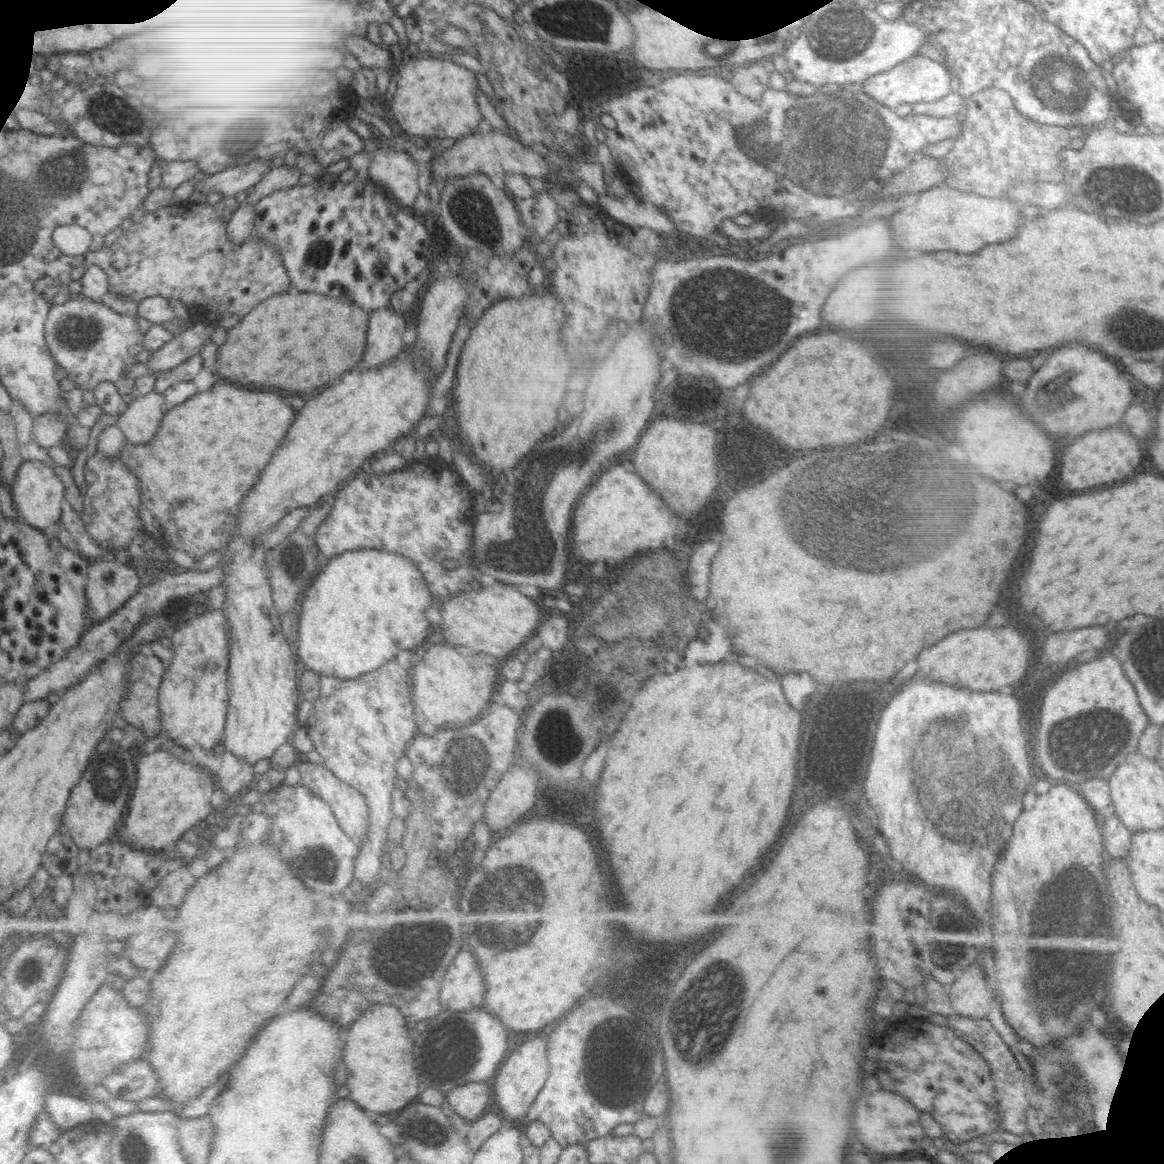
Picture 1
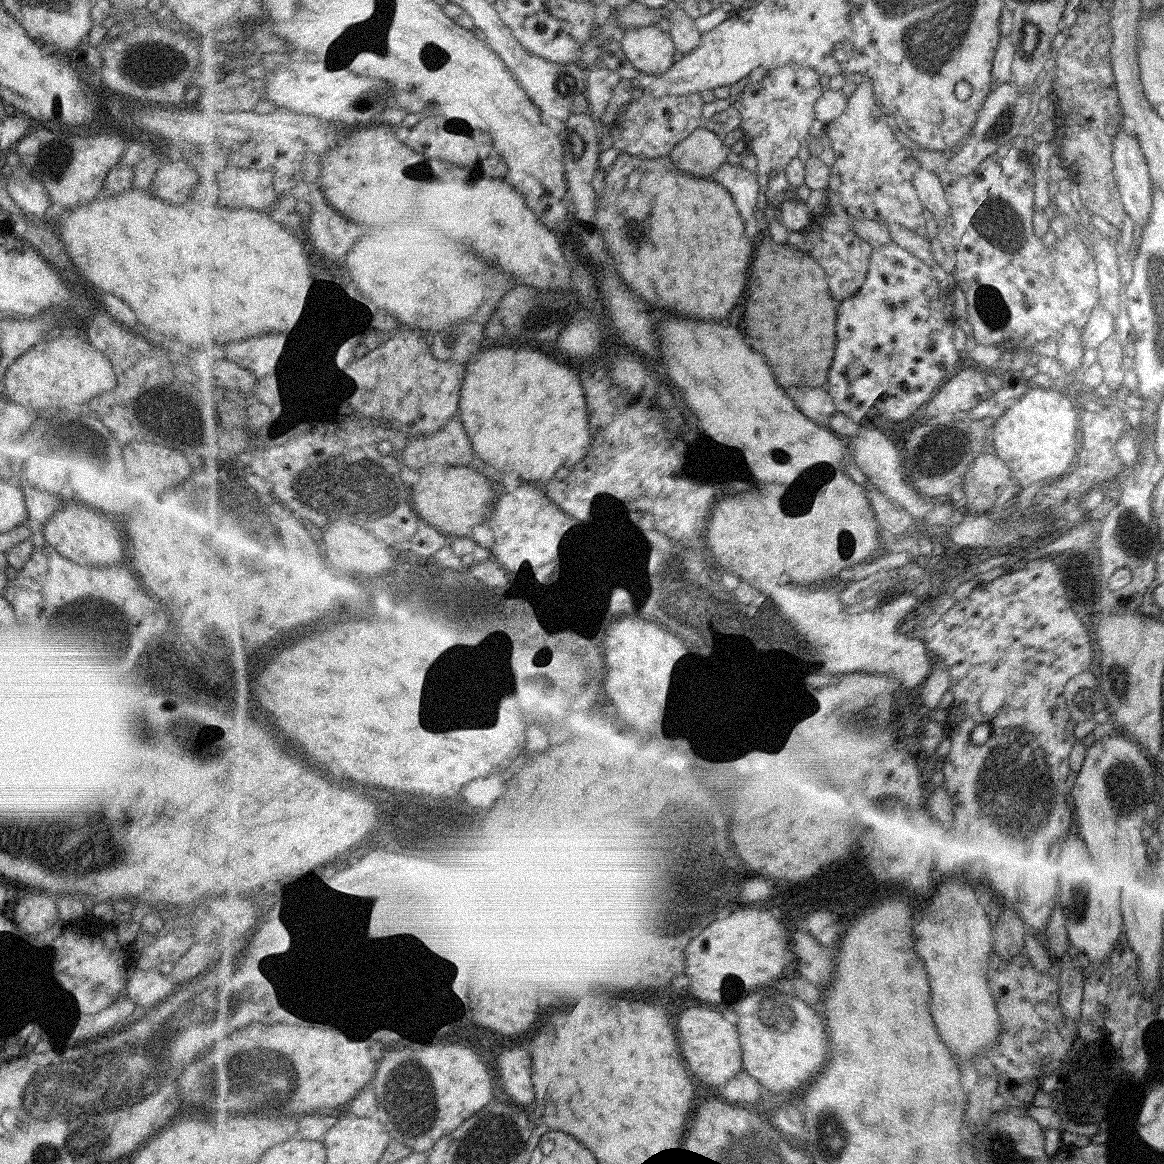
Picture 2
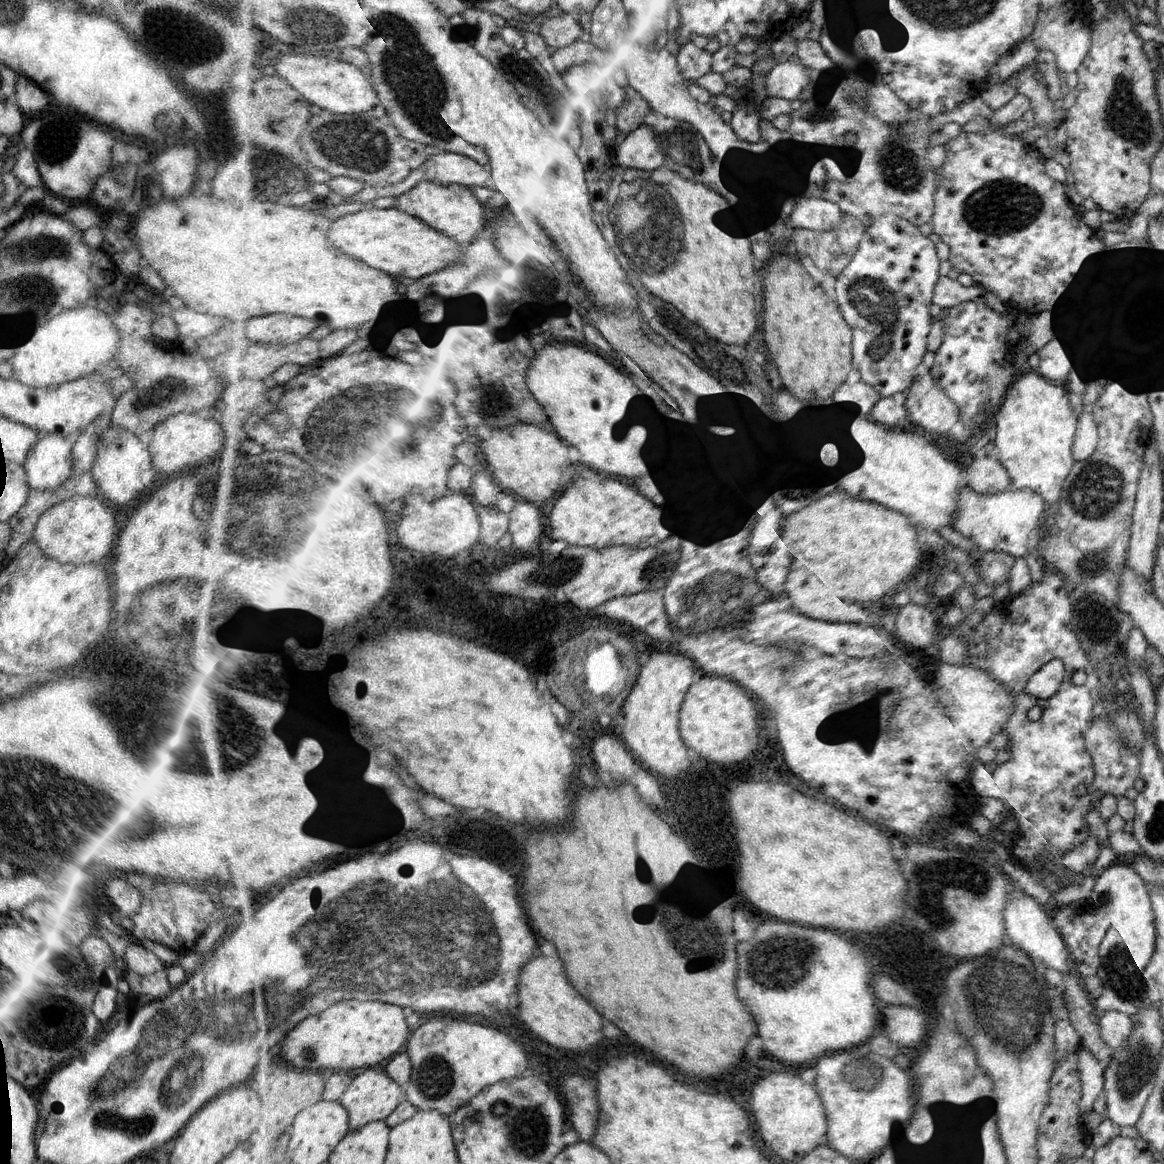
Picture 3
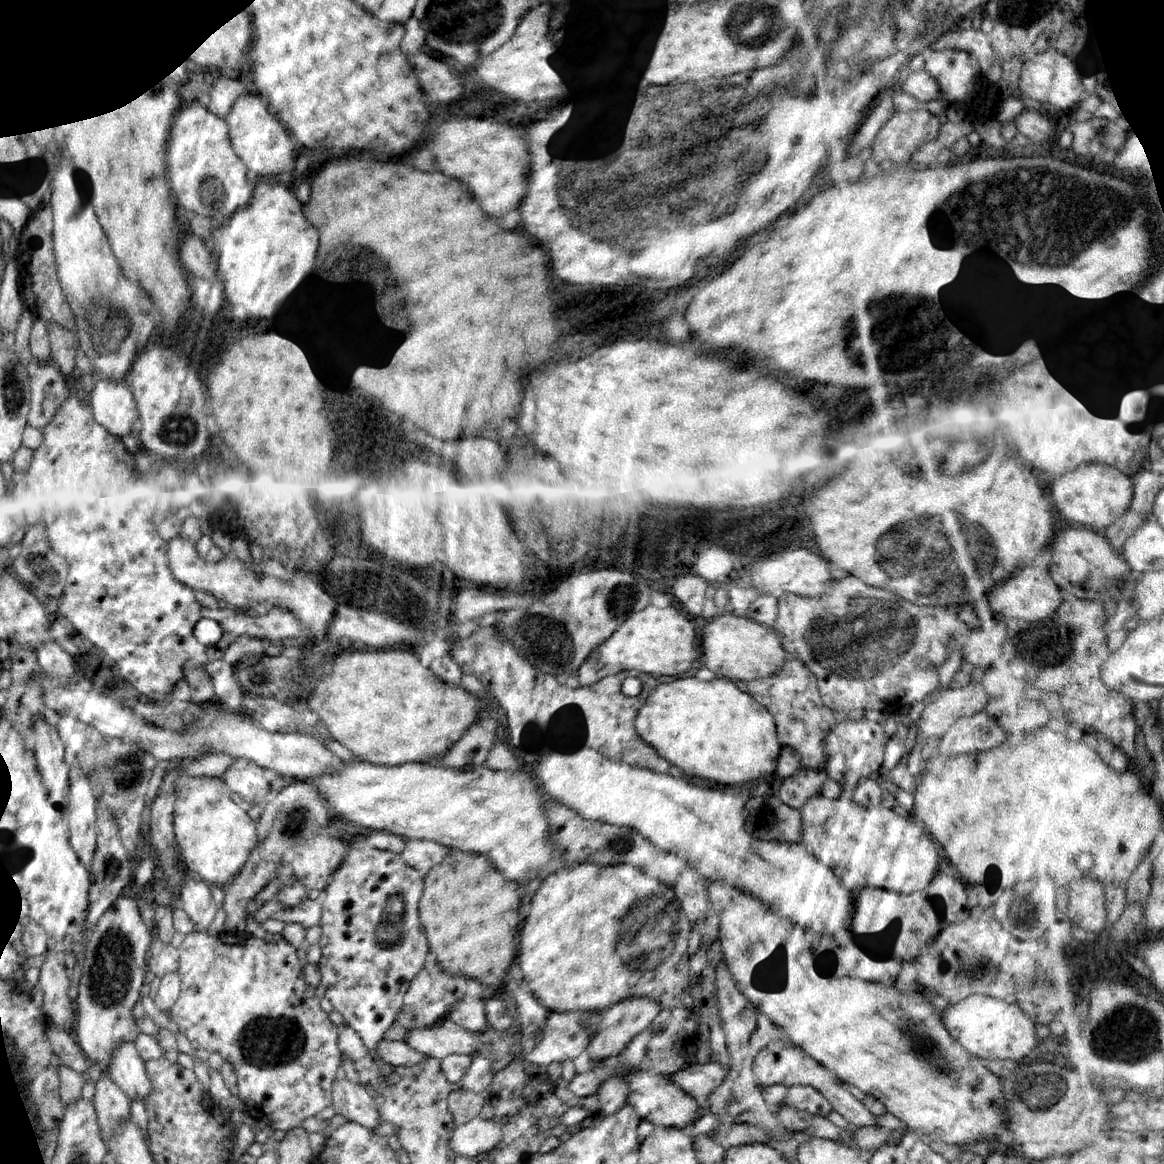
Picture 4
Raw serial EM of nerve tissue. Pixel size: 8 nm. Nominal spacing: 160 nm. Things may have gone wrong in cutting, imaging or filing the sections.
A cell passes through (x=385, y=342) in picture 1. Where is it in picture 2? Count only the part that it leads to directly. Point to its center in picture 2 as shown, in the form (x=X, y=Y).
(x=816, y=402)

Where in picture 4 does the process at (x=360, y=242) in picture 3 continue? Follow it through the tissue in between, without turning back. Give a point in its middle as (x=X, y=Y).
(x=876, y=846)

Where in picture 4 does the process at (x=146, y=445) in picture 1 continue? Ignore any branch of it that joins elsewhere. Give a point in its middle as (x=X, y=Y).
(x=590, y=941)

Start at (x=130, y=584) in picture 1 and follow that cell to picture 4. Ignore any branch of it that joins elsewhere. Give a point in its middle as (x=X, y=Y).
(x=780, y=1062)

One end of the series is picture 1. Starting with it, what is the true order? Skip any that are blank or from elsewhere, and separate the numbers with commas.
1, 2, 4, 3

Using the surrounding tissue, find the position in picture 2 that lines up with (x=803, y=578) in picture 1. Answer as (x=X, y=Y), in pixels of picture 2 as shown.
(x=581, y=805)

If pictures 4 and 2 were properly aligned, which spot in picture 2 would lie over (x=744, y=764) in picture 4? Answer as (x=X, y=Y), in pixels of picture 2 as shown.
(x=513, y=383)

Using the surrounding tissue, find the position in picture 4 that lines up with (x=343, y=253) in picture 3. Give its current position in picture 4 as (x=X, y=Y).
(x=948, y=827)

